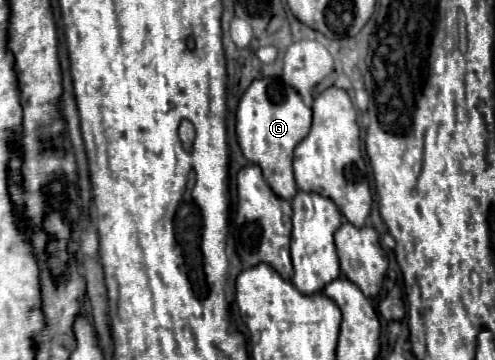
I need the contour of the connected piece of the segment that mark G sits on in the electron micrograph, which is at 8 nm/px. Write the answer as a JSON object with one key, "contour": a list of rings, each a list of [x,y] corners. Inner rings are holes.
{"contour":[[[259,78],[245,90],[237,106],[237,140],[243,156],[261,166],[267,184],[283,200],[291,200],[297,194],[293,178],[293,150],[307,136],[311,128],[311,108],[307,108],[301,96],[279,78]]]}

